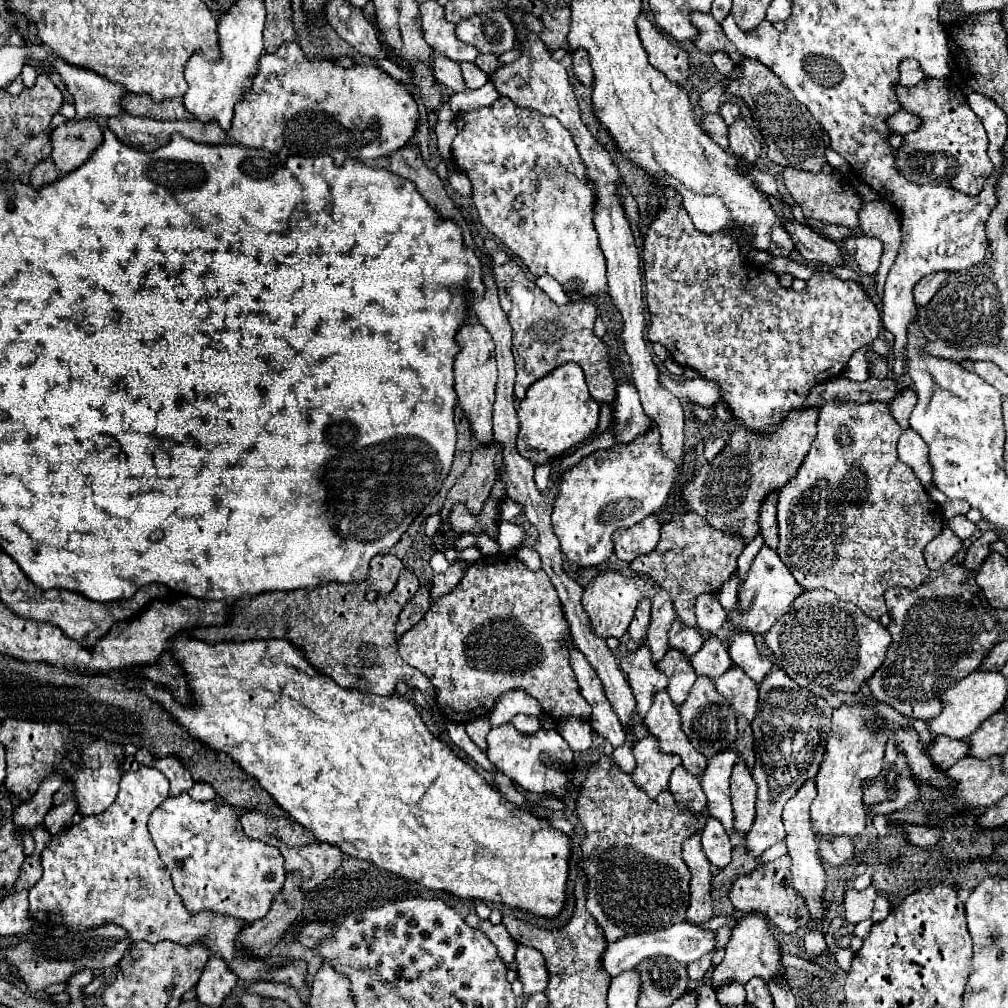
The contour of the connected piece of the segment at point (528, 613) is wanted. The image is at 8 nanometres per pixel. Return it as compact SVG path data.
M499 552L473 562L449 594L431 602L423 620L399 638L399 654L407 664L431 678L437 690L437 702L447 720L465 724L473 718L487 716L495 700L507 690L525 690L529 696L537 698L543 714L555 722L567 716L589 720L591 706L581 696L569 662L569 638L569 624L549 576L543 570L529 570L515 556Z

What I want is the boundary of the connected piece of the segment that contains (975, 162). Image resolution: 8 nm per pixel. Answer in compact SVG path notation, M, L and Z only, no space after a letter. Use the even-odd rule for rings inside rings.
M923 78L917 86L901 86L897 84L897 98L901 104L901 110L915 114L921 120L921 126L913 134L903 136L903 146L893 150L893 158L897 162L897 170L901 176L905 176L909 182L923 186L923 184L949 184L965 194L979 194L983 188L983 182L993 172L993 164L987 156L987 134L979 120L979 116L969 108L963 92L951 78Z

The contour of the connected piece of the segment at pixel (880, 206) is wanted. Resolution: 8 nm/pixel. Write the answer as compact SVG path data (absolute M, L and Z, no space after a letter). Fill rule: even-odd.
M885 200L863 202L863 208L861 208L861 230L863 230L865 236L873 236L873 238L879 238L883 242L881 266L877 270L877 286L875 286L877 296L881 300L887 272L889 272L891 264L895 262L895 256L897 256L899 244L901 244L899 214Z

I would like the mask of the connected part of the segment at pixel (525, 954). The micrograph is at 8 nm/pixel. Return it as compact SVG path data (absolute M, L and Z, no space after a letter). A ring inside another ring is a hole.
M519 944L515 952L515 964L517 964L519 980L523 982L523 992L527 996L545 992L549 982L549 970L545 966L545 958L541 952Z

